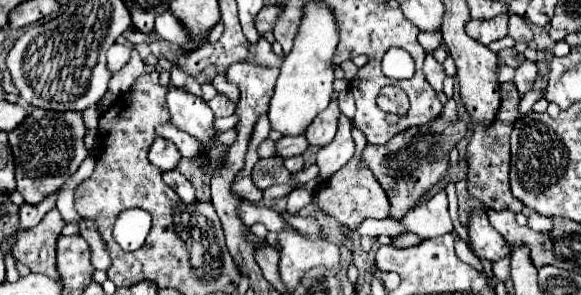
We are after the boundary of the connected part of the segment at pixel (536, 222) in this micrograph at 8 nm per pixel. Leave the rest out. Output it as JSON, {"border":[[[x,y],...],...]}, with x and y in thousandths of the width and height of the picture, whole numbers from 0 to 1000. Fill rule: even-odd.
{"border":[[[914,715],[914,729],[910,729],[910,769],[914,769],[917,783],[945,783],[948,763],[952,763],[952,756],[948,756],[945,736],[935,736],[935,729]]]}

